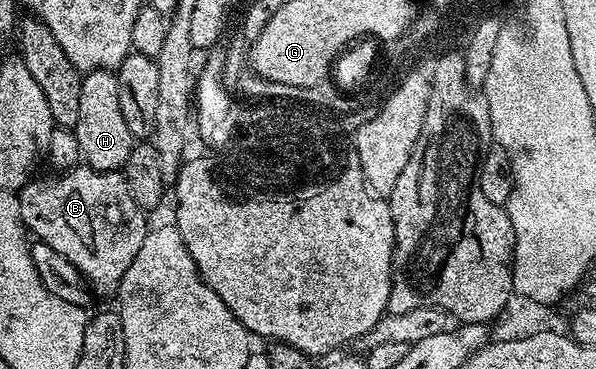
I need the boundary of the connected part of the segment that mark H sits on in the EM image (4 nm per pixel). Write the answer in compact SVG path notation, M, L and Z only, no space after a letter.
M97 68L95 72L83 75L80 86L80 115L76 117L76 126L72 131L79 143L79 154L85 167L95 168L97 172L125 169L136 137L132 130L128 130L128 122L124 122L124 113L120 110L120 82L111 69Z

